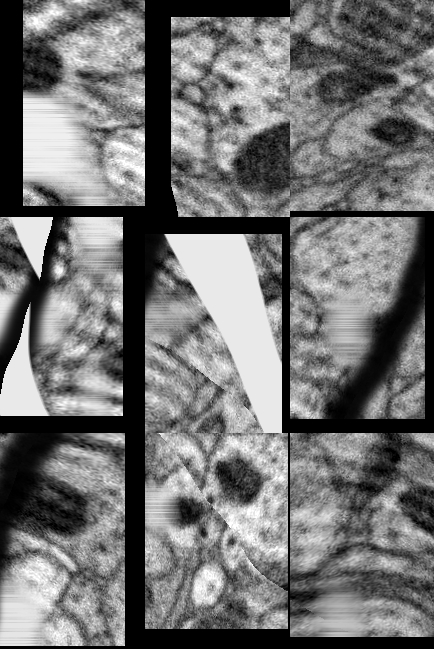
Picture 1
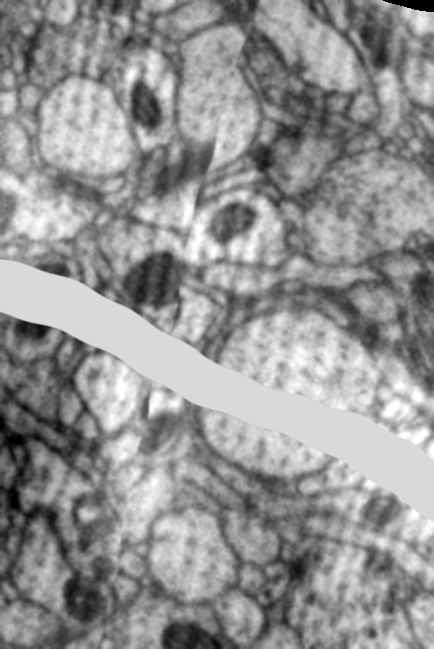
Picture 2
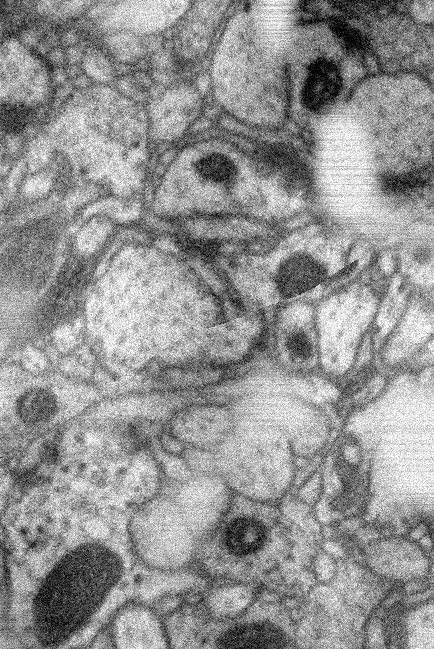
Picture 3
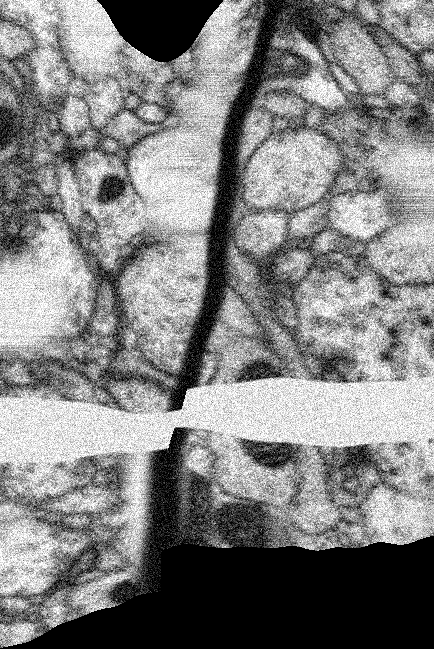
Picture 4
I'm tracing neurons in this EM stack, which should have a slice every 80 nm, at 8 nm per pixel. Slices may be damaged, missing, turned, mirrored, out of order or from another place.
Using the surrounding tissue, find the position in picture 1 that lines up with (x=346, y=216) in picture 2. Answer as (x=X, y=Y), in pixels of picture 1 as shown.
(x=295, y=519)

